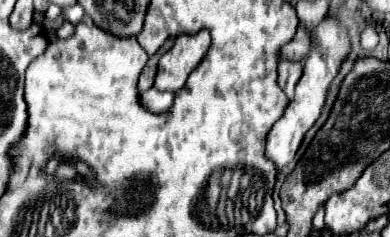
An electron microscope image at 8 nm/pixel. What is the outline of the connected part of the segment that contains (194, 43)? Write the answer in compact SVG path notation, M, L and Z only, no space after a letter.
M200 30L198 34L178 36L174 46L158 62L154 88L178 92L184 86L188 74L202 62L208 48L210 48L208 30Z

